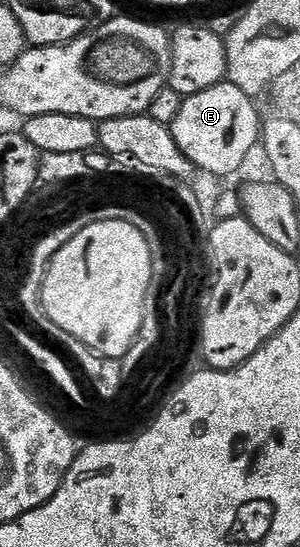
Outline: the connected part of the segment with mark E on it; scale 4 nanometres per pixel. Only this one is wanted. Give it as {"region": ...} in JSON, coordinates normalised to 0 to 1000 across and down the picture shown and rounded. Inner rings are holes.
{"region":[[[763,146],[680,161],[680,168],[617,174],[587,219],[563,230],[587,256],[587,271],[627,285],[650,313],[713,318],[747,329],[780,318],[833,289],[847,267],[867,260],[867,216],[850,181],[827,177]]]}

